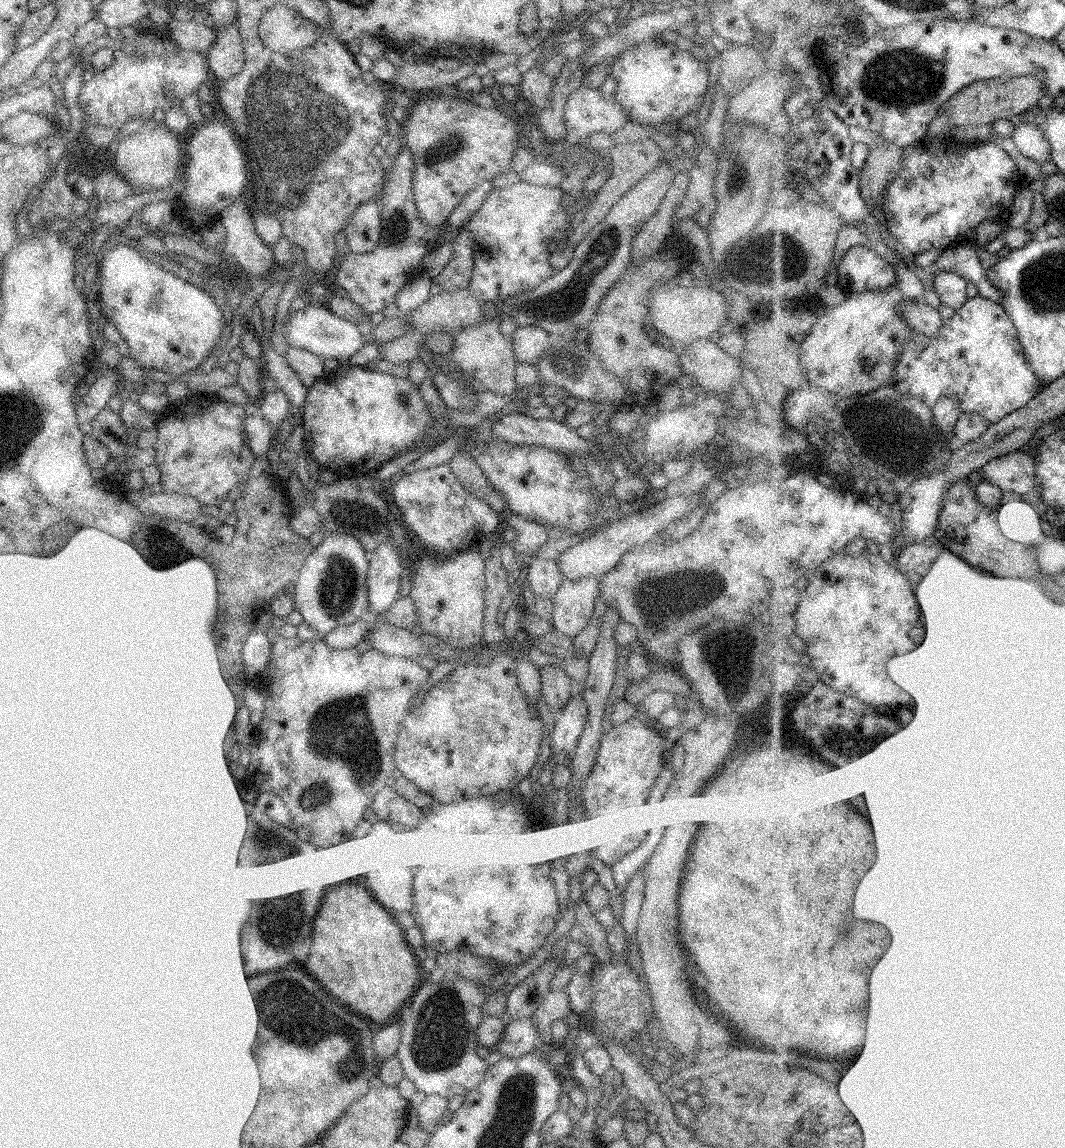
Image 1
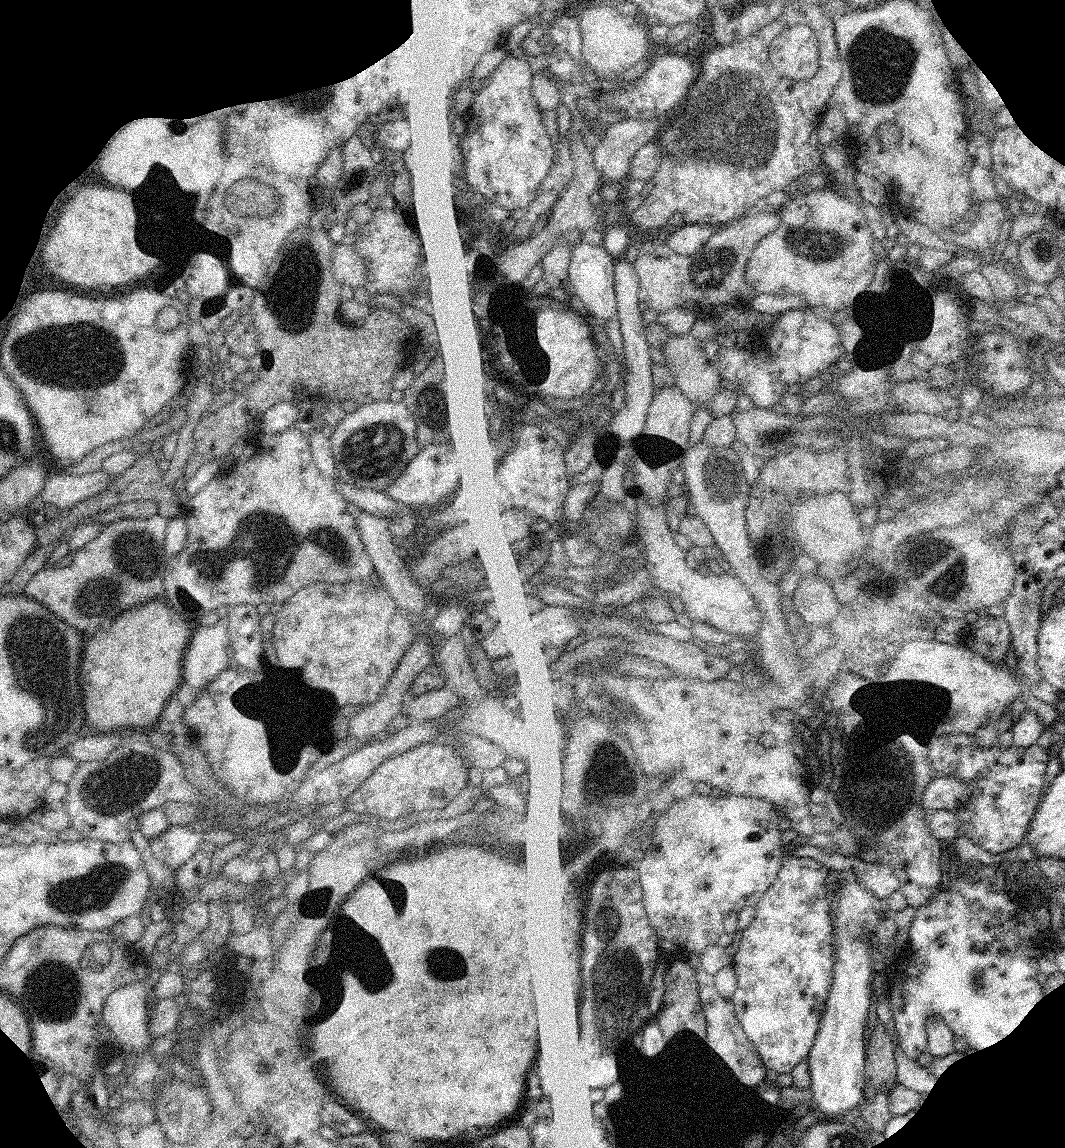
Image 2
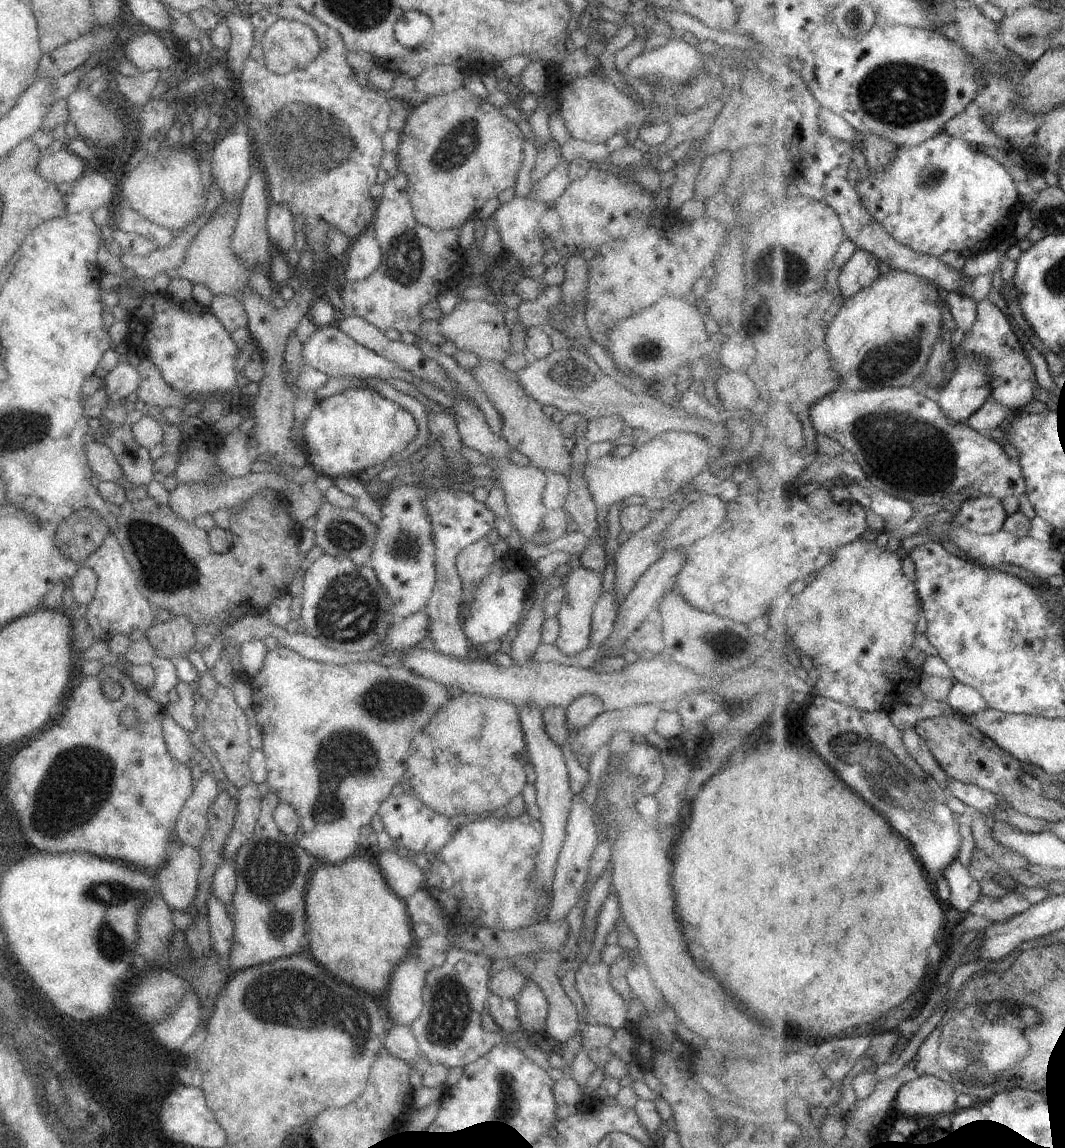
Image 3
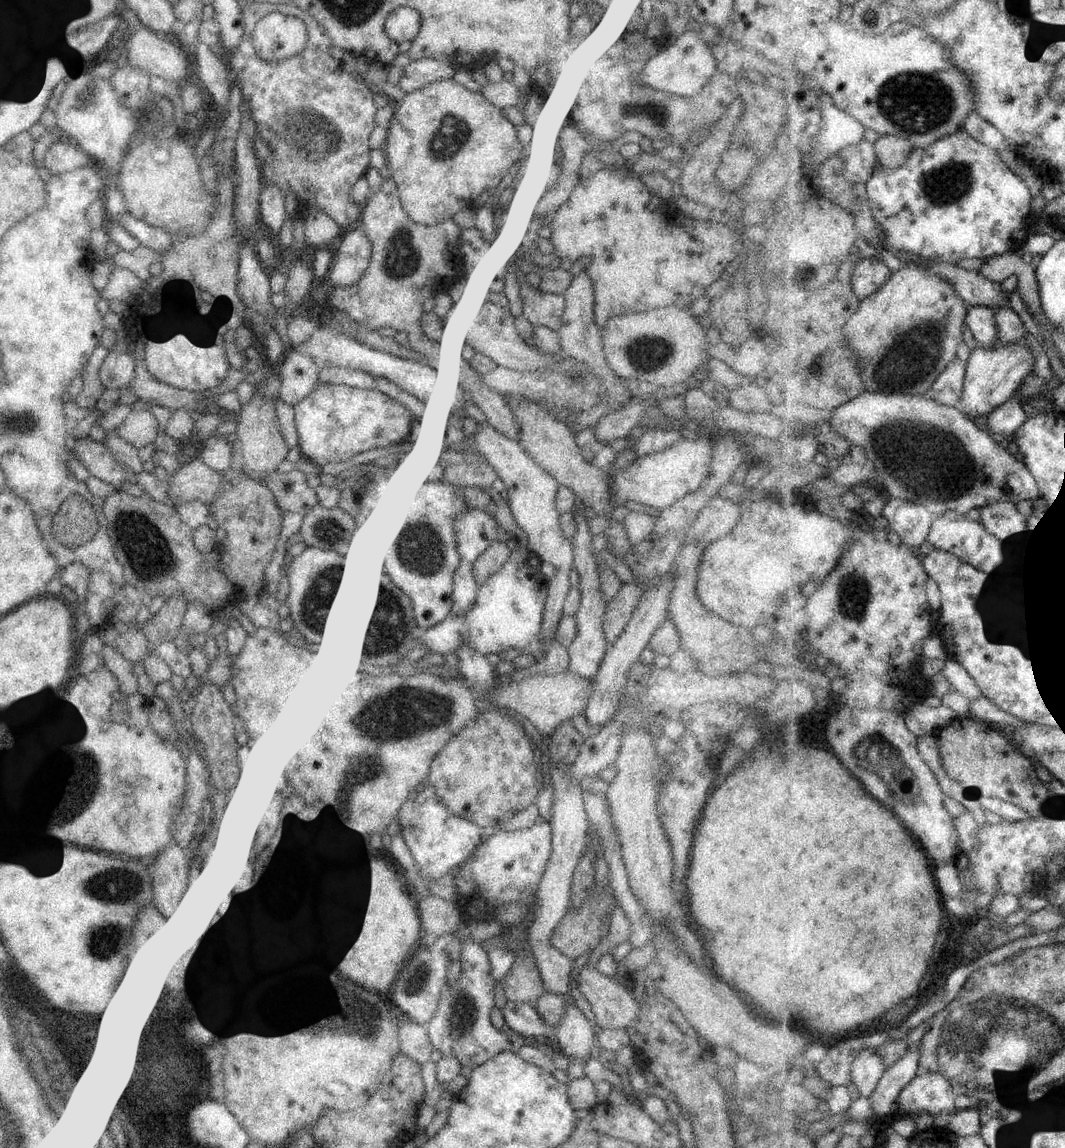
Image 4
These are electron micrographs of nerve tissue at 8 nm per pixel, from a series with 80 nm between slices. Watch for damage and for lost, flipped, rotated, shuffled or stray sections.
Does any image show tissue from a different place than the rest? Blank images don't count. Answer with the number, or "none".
none

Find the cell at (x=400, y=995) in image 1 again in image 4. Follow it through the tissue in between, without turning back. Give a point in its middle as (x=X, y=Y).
(x=370, y=924)

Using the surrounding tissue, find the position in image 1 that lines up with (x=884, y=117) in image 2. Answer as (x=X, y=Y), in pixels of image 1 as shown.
(x=394, y=5)

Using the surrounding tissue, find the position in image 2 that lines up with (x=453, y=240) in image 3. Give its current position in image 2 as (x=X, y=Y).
(x=752, y=300)

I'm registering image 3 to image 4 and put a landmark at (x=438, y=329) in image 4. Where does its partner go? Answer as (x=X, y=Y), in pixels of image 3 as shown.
(x=447, y=333)

